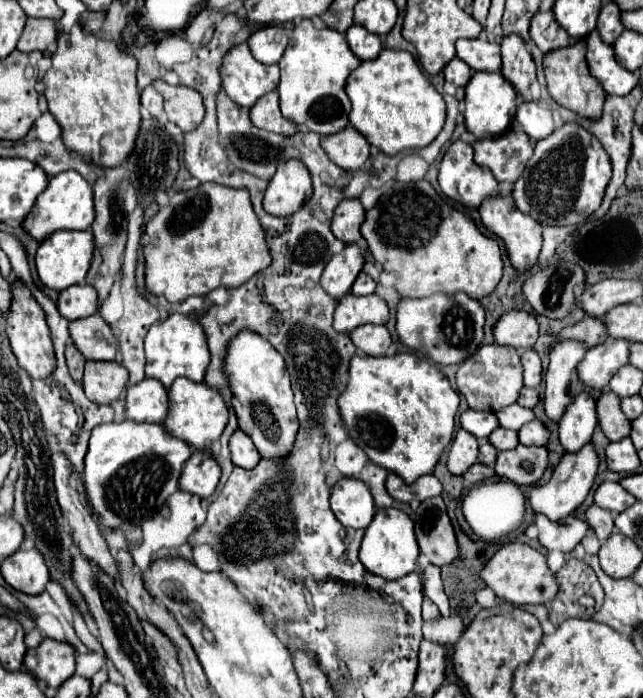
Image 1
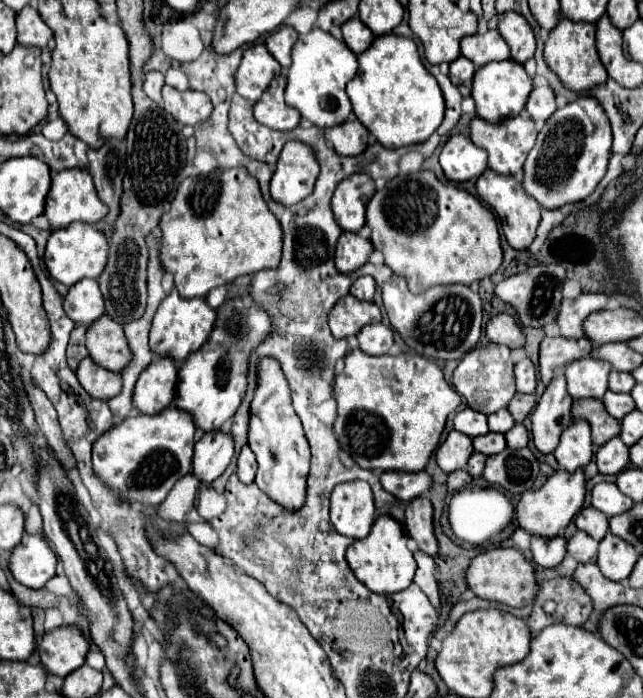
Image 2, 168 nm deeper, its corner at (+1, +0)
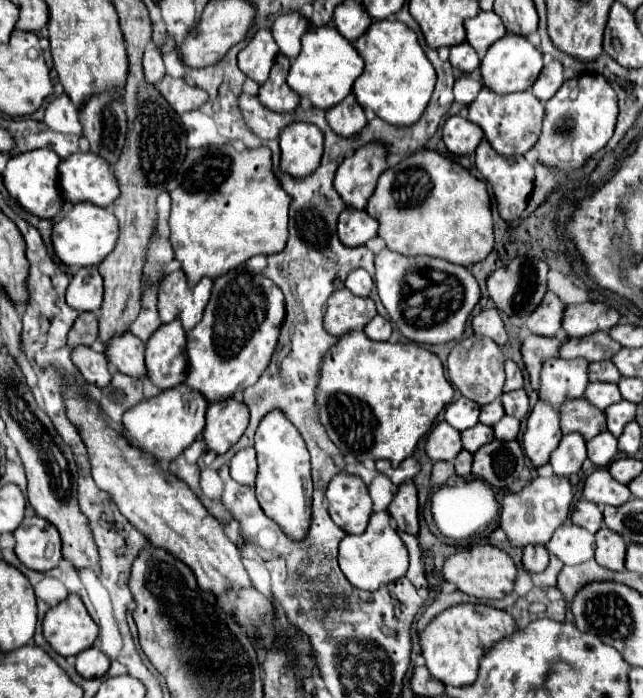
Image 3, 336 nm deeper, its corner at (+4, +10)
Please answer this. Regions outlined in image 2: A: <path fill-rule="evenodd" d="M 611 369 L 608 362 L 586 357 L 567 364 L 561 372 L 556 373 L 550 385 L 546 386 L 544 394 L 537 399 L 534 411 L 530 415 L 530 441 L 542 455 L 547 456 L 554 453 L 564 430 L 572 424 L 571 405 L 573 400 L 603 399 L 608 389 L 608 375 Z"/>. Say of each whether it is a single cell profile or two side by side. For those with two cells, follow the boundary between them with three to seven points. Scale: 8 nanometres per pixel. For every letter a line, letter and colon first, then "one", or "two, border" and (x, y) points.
A: two, border (561, 371), (566, 393), (573, 399)

